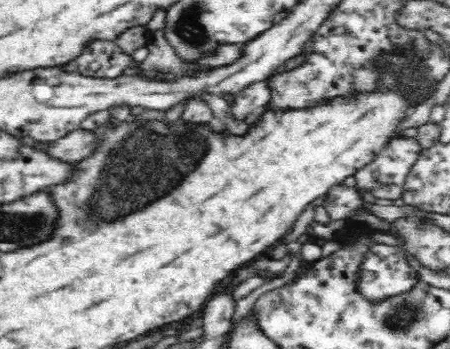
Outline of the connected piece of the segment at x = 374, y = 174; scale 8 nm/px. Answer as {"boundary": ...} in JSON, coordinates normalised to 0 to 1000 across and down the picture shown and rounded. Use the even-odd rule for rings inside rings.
{"boundary":[[[876,387],[867,398],[869,404],[856,404],[851,427],[842,427],[829,444],[829,456],[807,473],[802,484],[793,484],[784,504],[789,507],[791,536],[818,542],[836,564],[876,573],[898,550],[904,504],[942,424],[924,395]]]}

